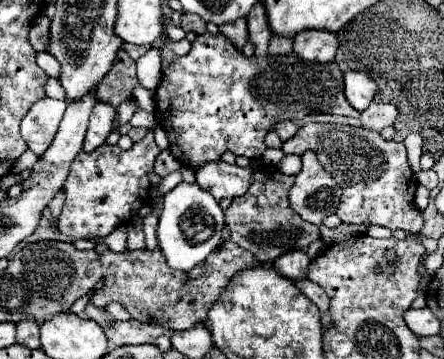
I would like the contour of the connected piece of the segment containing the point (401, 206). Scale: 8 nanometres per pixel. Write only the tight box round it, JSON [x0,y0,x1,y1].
[281,124,423,232]

